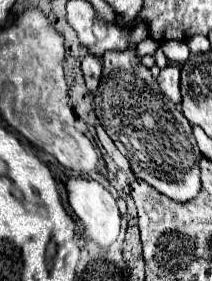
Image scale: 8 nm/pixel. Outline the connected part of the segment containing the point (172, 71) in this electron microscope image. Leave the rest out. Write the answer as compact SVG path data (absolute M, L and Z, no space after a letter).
M169 64L165 70L161 70L157 82L159 82L161 92L163 92L173 104L179 104L179 100L181 100L181 88L179 88L179 66Z

